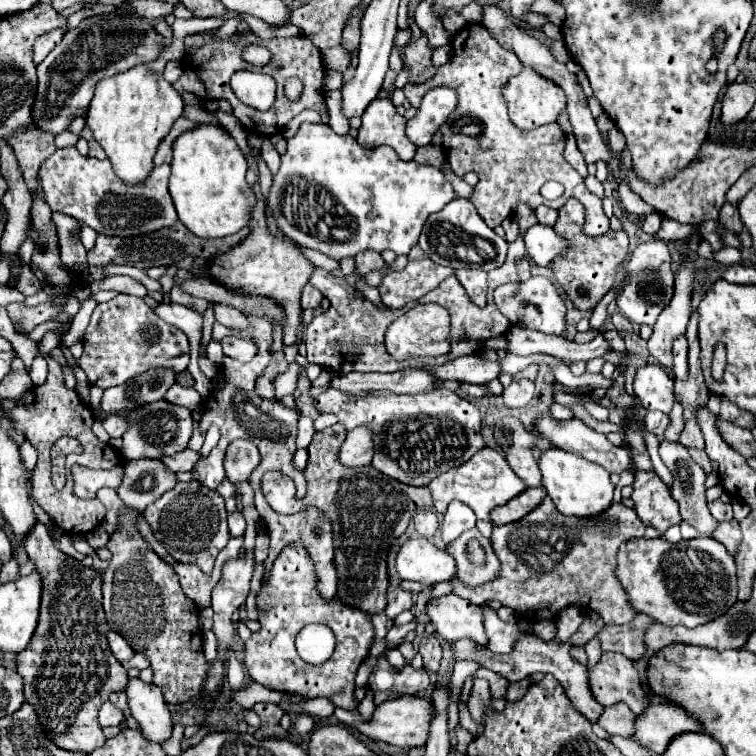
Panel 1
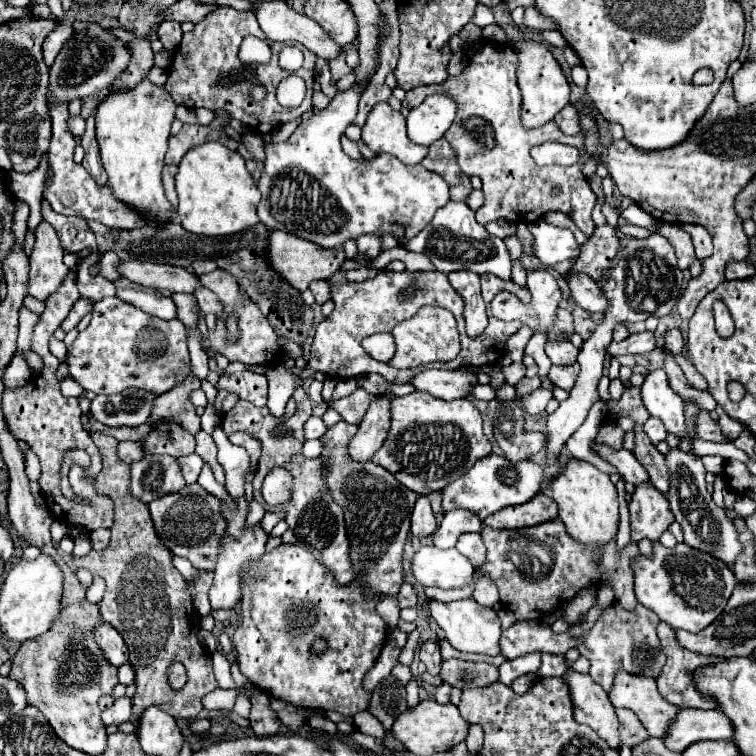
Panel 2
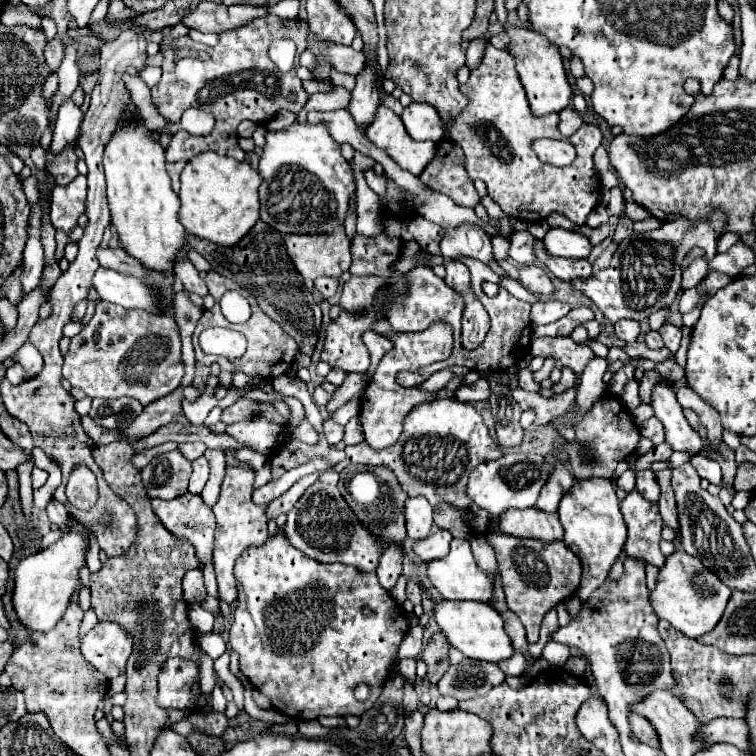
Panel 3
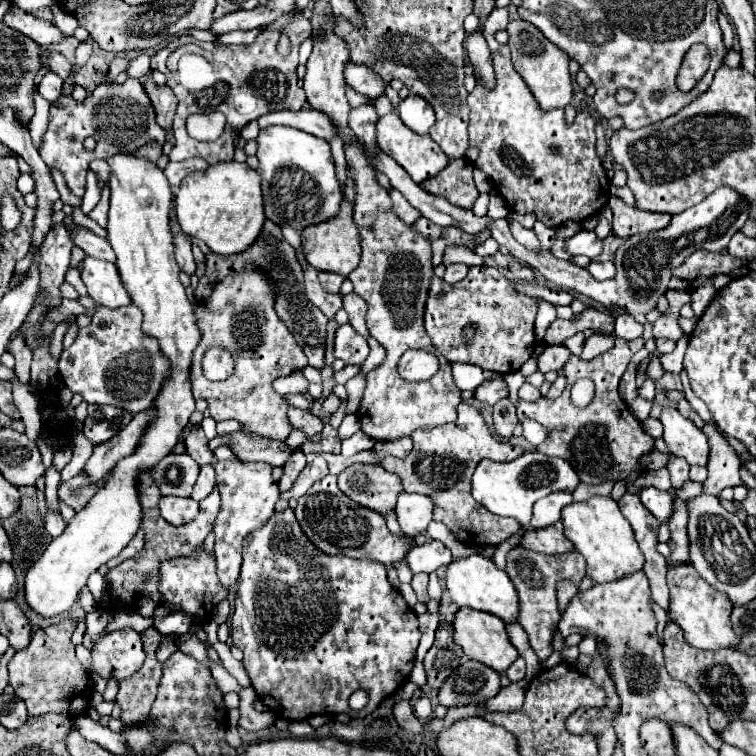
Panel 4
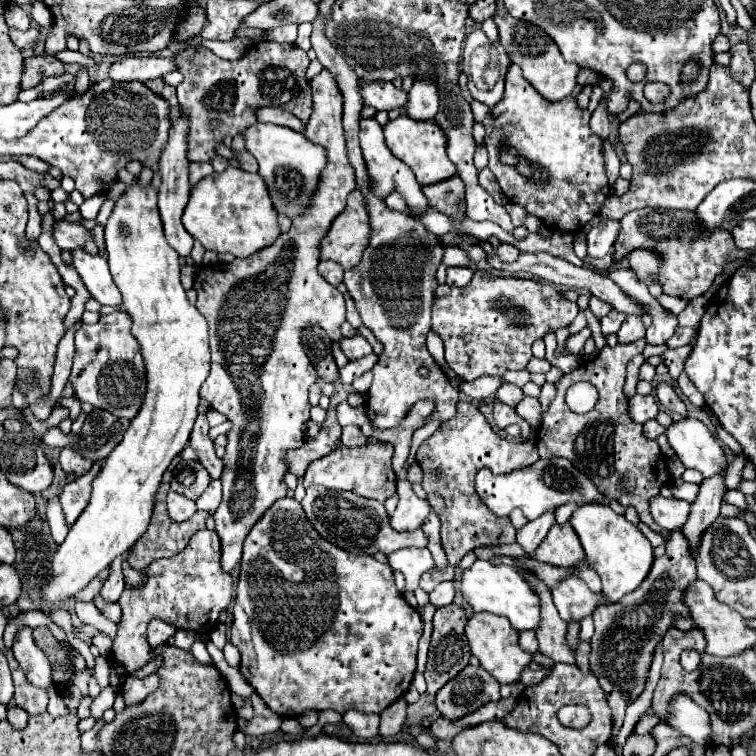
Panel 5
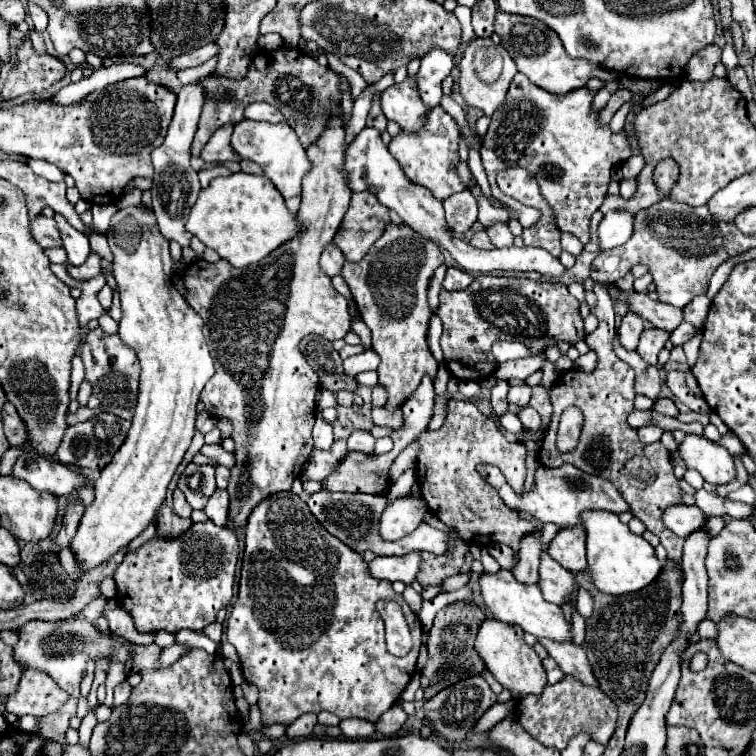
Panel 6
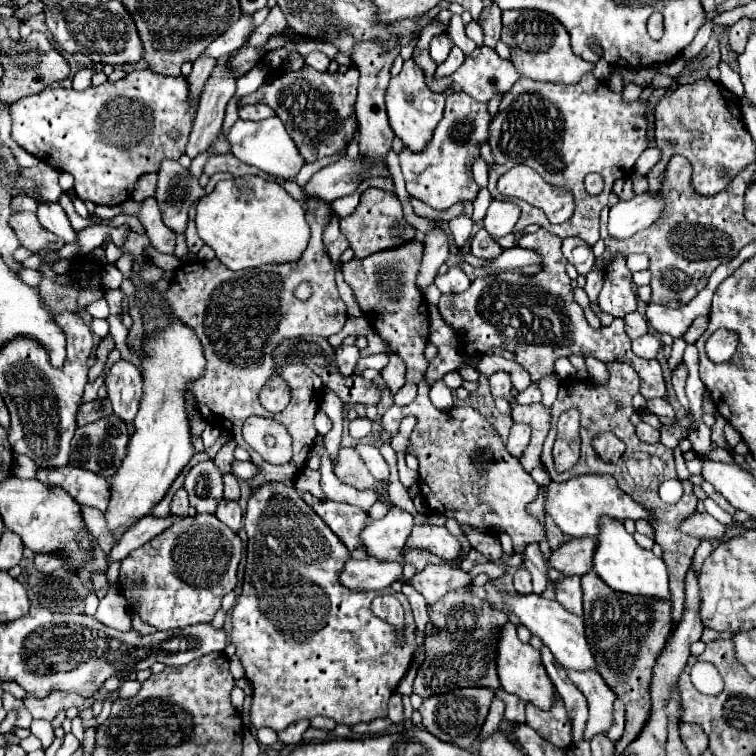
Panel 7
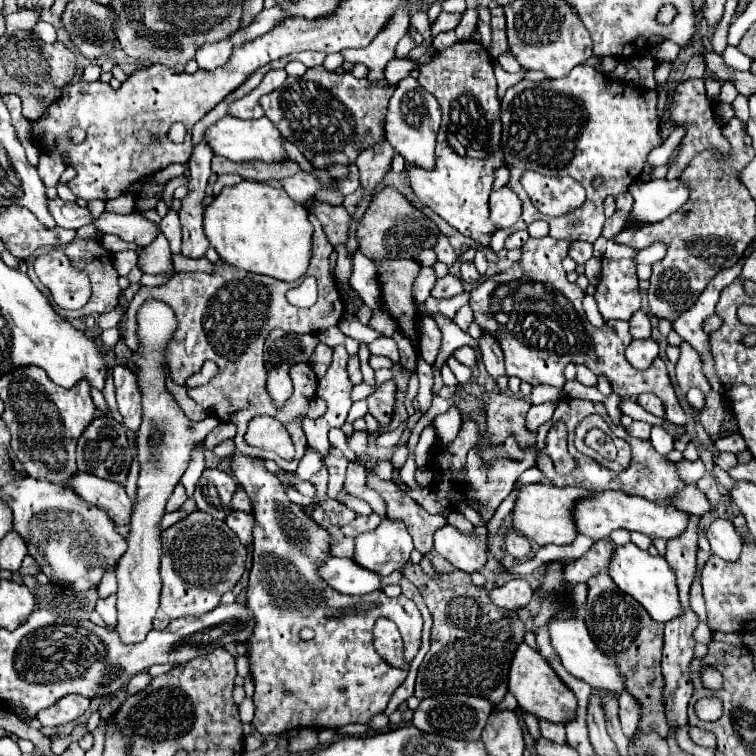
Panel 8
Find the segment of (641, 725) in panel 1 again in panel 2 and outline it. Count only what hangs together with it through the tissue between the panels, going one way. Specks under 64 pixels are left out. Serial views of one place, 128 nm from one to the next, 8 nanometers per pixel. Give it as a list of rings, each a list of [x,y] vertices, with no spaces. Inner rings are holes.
[[[678,708],[672,724],[668,724],[664,746],[672,752],[682,752],[698,740],[732,740],[730,720],[716,710]]]

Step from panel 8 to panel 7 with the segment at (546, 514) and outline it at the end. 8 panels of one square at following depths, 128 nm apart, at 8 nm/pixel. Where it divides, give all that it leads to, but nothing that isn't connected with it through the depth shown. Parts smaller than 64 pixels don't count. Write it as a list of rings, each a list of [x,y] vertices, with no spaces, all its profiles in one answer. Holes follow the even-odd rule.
[[[418,384],[418,396],[407,406],[390,406],[380,418],[380,426],[390,436],[396,436],[406,416],[416,416],[416,426],[408,438],[408,452],[420,462],[420,494],[434,514],[454,518],[458,524],[472,526],[480,532],[508,532],[518,554],[530,542],[540,542],[546,536],[546,528],[526,512],[540,486],[522,468],[520,458],[506,450],[500,434],[486,416],[466,406],[440,412],[432,406],[426,384]],[[478,448],[492,450],[494,458],[490,462],[476,462],[474,454]]]

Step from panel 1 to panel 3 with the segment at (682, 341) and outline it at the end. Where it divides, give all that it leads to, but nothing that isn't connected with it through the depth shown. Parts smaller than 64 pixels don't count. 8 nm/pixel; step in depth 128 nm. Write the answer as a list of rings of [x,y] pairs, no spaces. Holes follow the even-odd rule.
[[[664,324],[658,332],[660,332],[664,345],[670,352],[677,352],[682,340],[682,332],[680,332],[680,328],[670,326],[670,324]]]

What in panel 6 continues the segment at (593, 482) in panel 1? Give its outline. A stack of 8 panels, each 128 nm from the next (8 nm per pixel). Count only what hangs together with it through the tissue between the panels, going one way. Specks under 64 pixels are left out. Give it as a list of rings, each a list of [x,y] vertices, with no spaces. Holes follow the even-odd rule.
[[[588,510],[588,512],[582,512],[580,516],[582,516],[582,526],[586,530],[588,570],[592,574],[592,580],[598,592],[612,594],[612,596],[636,592],[658,576],[658,572],[662,570],[662,564],[656,558],[650,542],[630,532],[630,528],[622,524],[614,512]],[[580,590],[578,598],[576,598],[576,610],[582,614],[584,620],[588,620],[592,616],[592,608],[594,608],[592,594],[588,590]]]

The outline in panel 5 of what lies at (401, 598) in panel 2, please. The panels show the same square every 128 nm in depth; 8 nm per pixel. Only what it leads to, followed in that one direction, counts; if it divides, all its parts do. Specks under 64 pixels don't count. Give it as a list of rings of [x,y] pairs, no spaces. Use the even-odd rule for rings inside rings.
[[[448,566],[444,572],[438,572],[436,568],[432,568],[430,572],[426,572],[426,574],[420,578],[420,588],[430,594],[440,582],[452,580],[452,576],[454,576],[454,568],[452,568],[452,566]]]

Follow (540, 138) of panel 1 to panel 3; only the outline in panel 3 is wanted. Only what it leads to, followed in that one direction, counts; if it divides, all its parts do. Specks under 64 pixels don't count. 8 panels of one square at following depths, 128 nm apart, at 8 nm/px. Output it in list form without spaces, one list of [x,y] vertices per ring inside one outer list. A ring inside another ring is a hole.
[[[492,44],[486,46],[480,66],[474,68],[470,72],[468,82],[464,86],[460,86],[460,92],[468,98],[468,106],[464,108],[464,112],[460,112],[460,116],[452,118],[452,124],[448,126],[450,140],[454,140],[464,150],[468,176],[480,178],[486,182],[488,196],[496,204],[500,204],[500,208],[506,216],[512,216],[516,220],[526,220],[526,222],[538,222],[538,220],[544,220],[552,212],[560,212],[566,218],[570,218],[574,224],[582,226],[582,224],[586,224],[588,214],[594,210],[594,206],[600,198],[600,180],[594,172],[592,156],[594,156],[596,148],[602,144],[602,132],[596,124],[582,124],[580,130],[568,138],[568,142],[574,144],[574,148],[578,152],[574,164],[570,164],[566,168],[544,166],[538,160],[538,156],[532,152],[530,142],[536,138],[562,138],[562,134],[558,130],[558,114],[546,114],[540,118],[532,116],[532,112],[528,108],[526,92],[520,84],[514,64],[516,62],[512,60],[512,54],[508,50],[498,50]]]

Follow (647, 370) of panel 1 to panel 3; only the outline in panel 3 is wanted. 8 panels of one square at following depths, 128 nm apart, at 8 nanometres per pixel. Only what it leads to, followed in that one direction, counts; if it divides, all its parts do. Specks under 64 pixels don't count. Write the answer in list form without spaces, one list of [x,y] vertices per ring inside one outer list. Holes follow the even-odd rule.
[[[660,380],[652,388],[650,406],[654,410],[654,416],[662,422],[666,430],[666,442],[674,450],[692,450],[692,452],[702,450],[700,436],[690,428],[680,404],[676,402],[674,390],[666,380]]]

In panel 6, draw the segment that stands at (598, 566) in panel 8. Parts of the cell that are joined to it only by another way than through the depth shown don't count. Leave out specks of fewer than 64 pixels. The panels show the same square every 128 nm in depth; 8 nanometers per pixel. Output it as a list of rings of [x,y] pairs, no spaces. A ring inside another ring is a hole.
[[[582,526],[576,528],[562,528],[554,536],[548,546],[548,554],[562,564],[566,570],[582,572],[586,570],[586,548],[584,548],[586,532]]]

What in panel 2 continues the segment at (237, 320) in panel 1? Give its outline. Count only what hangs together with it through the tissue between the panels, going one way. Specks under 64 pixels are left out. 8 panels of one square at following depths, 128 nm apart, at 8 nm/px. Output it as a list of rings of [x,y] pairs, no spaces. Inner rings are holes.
[[[198,288],[194,296],[196,296],[198,306],[204,310],[204,314],[214,314],[214,316],[224,314],[224,304],[220,304],[218,296],[216,296],[212,290],[208,290],[208,288]]]

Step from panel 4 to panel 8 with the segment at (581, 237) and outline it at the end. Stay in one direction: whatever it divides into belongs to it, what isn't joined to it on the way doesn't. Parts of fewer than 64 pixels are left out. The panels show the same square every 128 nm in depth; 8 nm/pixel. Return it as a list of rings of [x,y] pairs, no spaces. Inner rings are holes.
[[[652,180],[644,184],[636,182],[632,188],[628,188],[628,192],[634,196],[634,206],[626,224],[628,230],[660,222],[688,200],[688,188],[680,180]]]

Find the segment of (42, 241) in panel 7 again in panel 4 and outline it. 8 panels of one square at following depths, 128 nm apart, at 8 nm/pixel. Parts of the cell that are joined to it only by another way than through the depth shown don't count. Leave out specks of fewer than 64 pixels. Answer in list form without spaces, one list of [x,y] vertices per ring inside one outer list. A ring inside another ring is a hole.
[[[80,228],[78,232],[72,232],[72,238],[74,238],[74,244],[80,246],[88,256],[96,256],[98,260],[108,260],[108,262],[116,260],[116,256],[112,254],[112,246],[108,244],[108,240],[92,234],[90,230]]]

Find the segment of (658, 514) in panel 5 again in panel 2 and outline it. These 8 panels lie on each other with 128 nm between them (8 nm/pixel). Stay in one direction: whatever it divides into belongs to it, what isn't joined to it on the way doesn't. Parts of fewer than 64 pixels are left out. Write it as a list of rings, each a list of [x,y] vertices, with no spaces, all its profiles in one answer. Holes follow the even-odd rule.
[[[592,442],[590,448],[594,450],[594,454],[598,454],[610,466],[614,466],[618,470],[618,474],[626,482],[632,482],[634,486],[638,486],[638,484],[642,484],[642,482],[648,480],[646,470],[640,466],[640,462],[634,458],[634,454],[630,450],[608,448],[608,444],[596,444],[596,442]]]

